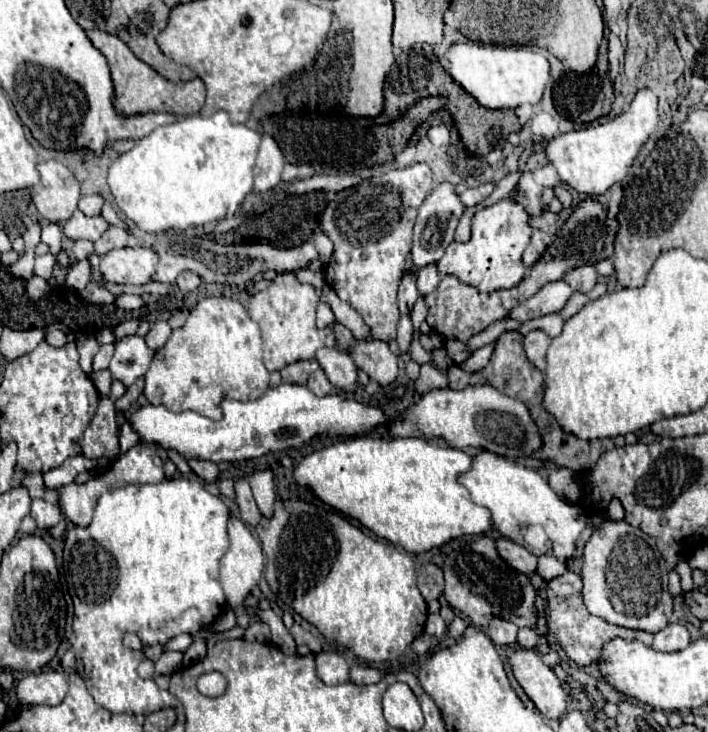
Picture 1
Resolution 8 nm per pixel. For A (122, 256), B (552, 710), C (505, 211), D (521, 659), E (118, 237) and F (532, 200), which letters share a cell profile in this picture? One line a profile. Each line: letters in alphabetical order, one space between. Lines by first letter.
A
B D
C
E
F

